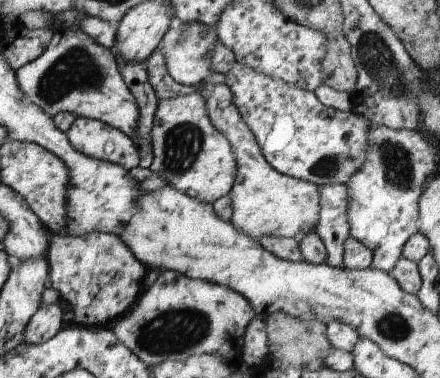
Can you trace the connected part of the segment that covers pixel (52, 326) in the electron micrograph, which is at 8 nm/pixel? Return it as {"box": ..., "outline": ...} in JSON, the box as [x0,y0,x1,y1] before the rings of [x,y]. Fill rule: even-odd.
{"box":[23,303,66,345],"outline":[[[59,303],[40,307],[26,325],[23,343],[37,345],[57,335],[66,325],[61,318],[62,313]]]}

